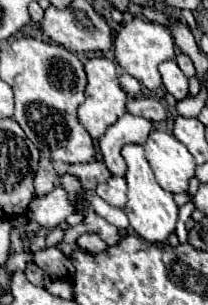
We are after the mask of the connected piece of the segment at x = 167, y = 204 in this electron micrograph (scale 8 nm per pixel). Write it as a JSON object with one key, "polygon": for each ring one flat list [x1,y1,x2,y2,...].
{"polygon":[[125,146,125,150,121,150,125,162,127,162,127,174,125,174,125,180,127,180,127,196,129,196,129,202,127,206,123,208,127,218,129,218,129,224,131,228,139,234,139,238,143,238,145,242,149,244,163,244,169,240,171,234,175,234,175,224,177,224,177,218,179,218,179,206,175,204,173,200,173,194,163,190,155,176,153,176,153,170,149,168,149,162,145,158,145,152,143,152,143,146]]}

